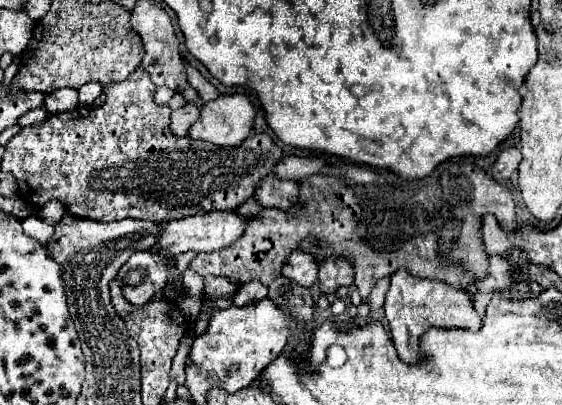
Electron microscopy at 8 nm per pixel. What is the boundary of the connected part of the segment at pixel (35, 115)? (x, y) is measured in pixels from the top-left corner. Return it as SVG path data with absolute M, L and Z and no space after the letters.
M37 108L37 110L31 110L31 112L25 112L23 118L17 120L19 126L33 126L33 124L41 124L49 114L43 112L43 108Z

